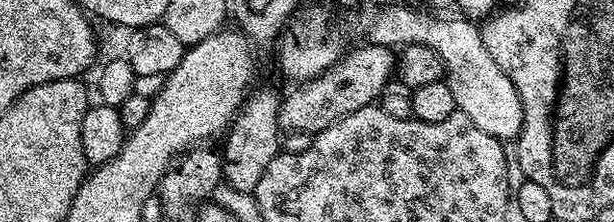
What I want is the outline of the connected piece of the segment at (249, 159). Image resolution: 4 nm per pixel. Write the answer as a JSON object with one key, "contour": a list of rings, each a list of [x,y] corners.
{"contour":[[[275,88],[252,91],[244,98],[243,105],[225,133],[223,148],[221,147],[223,180],[234,192],[254,193],[257,182],[261,182],[261,174],[265,174],[265,166],[269,166],[269,162],[273,162],[273,158],[281,151],[280,99],[281,92]]]}

